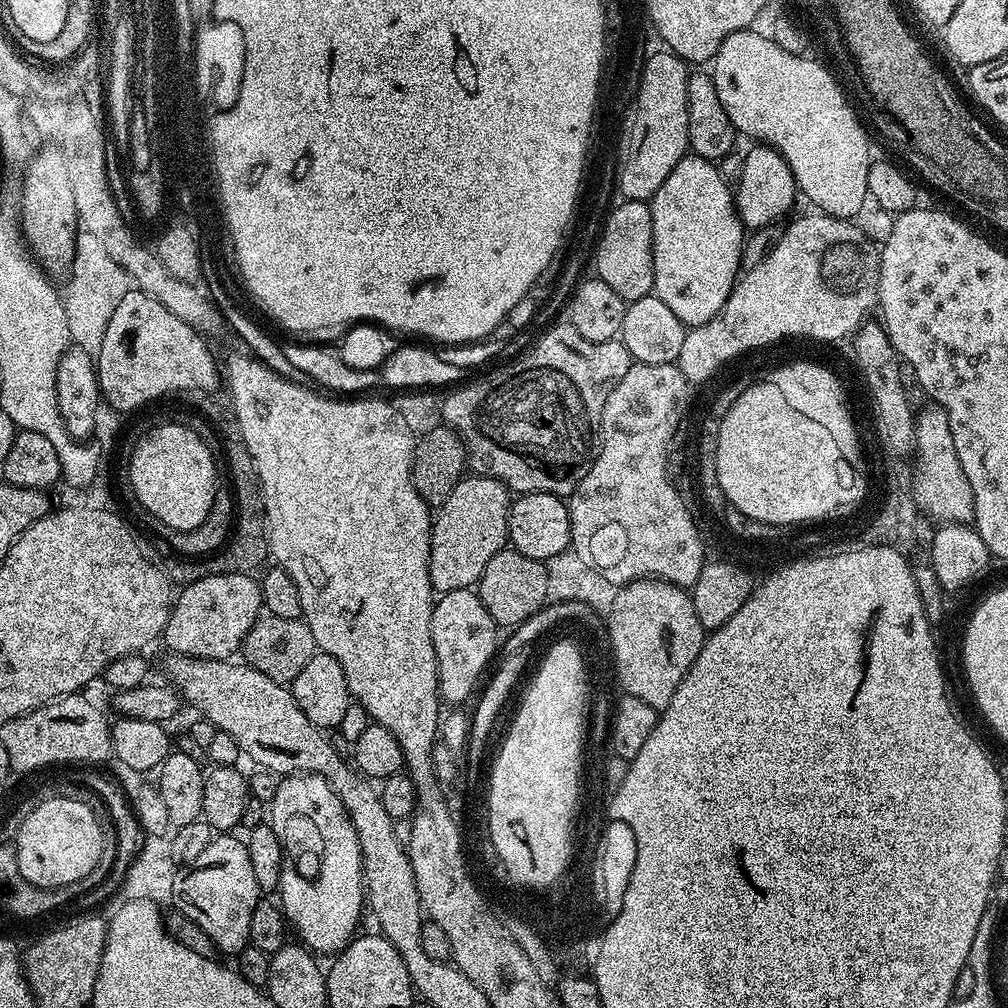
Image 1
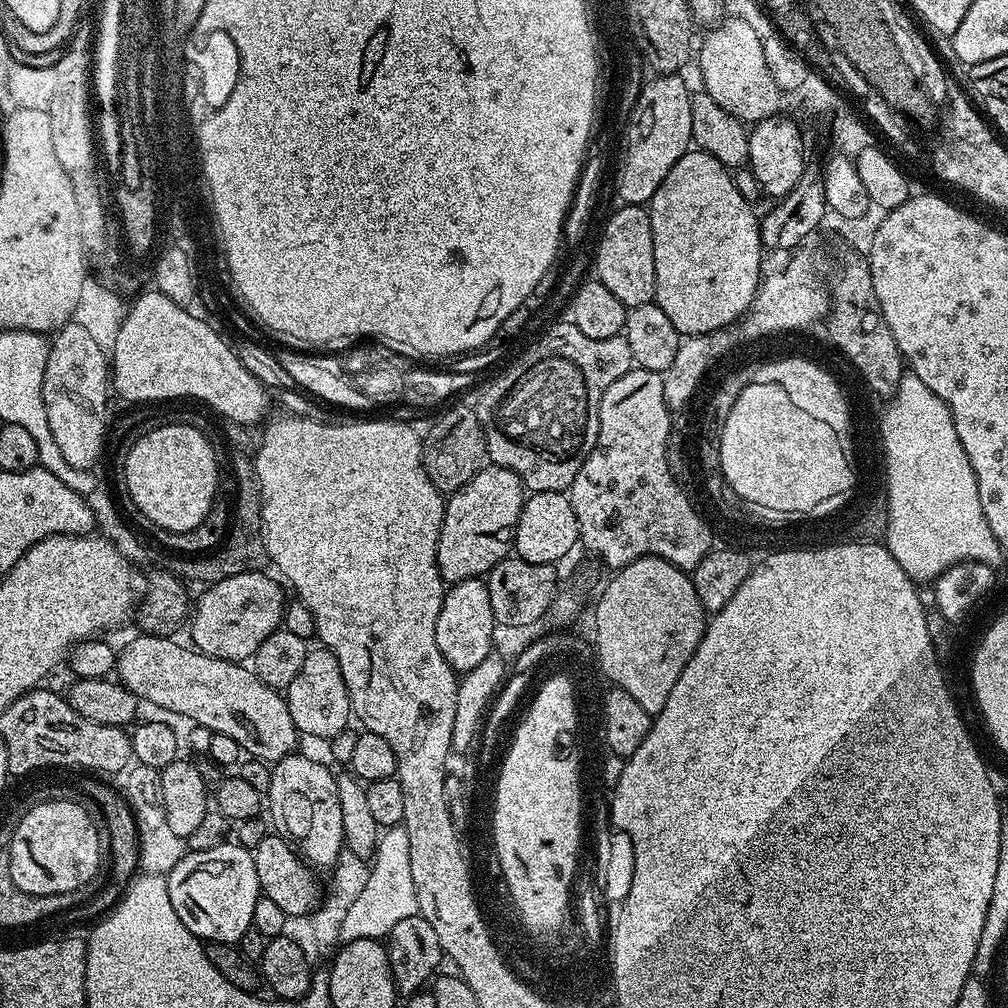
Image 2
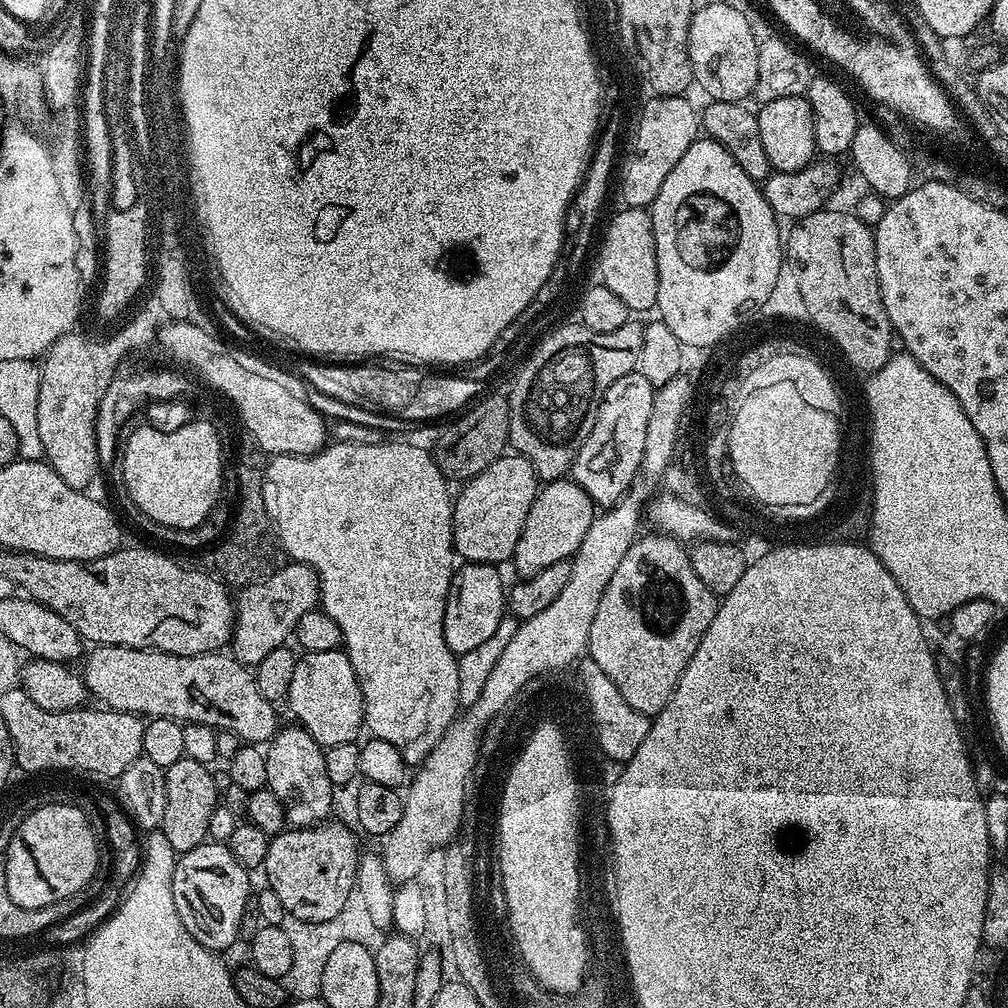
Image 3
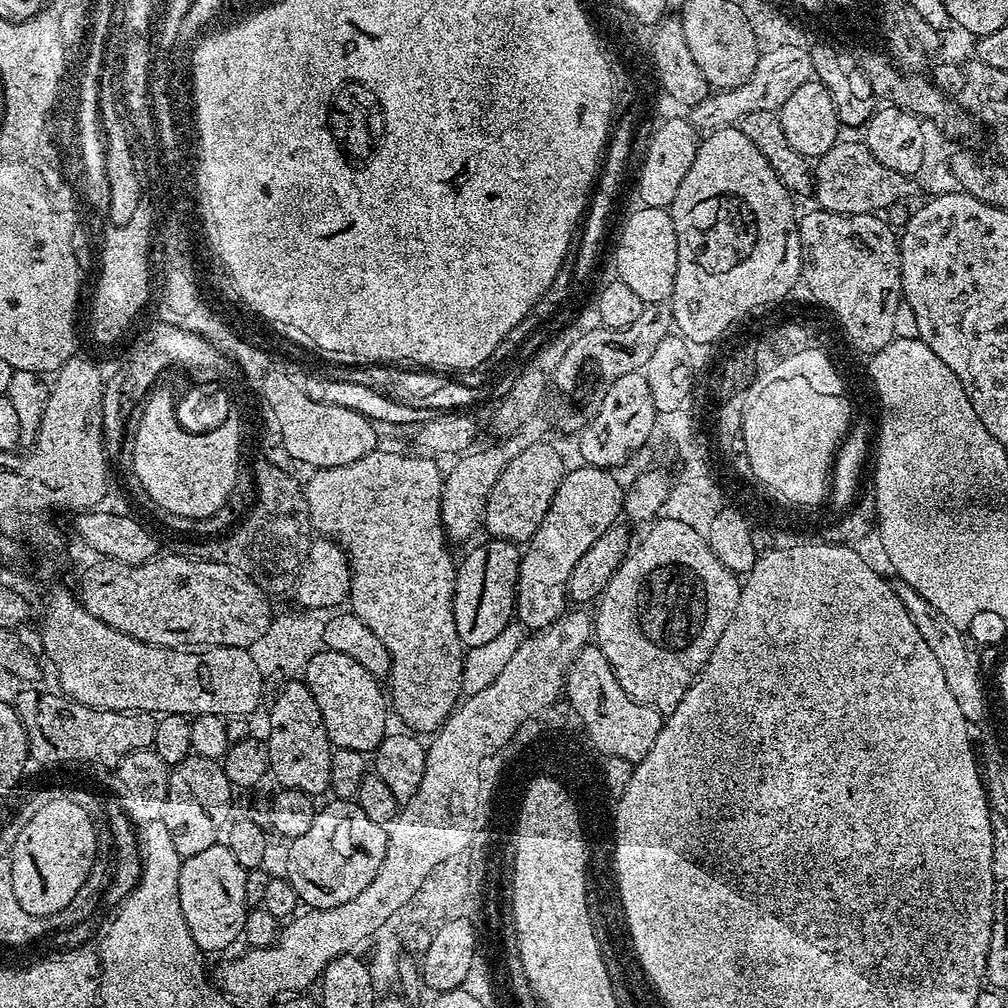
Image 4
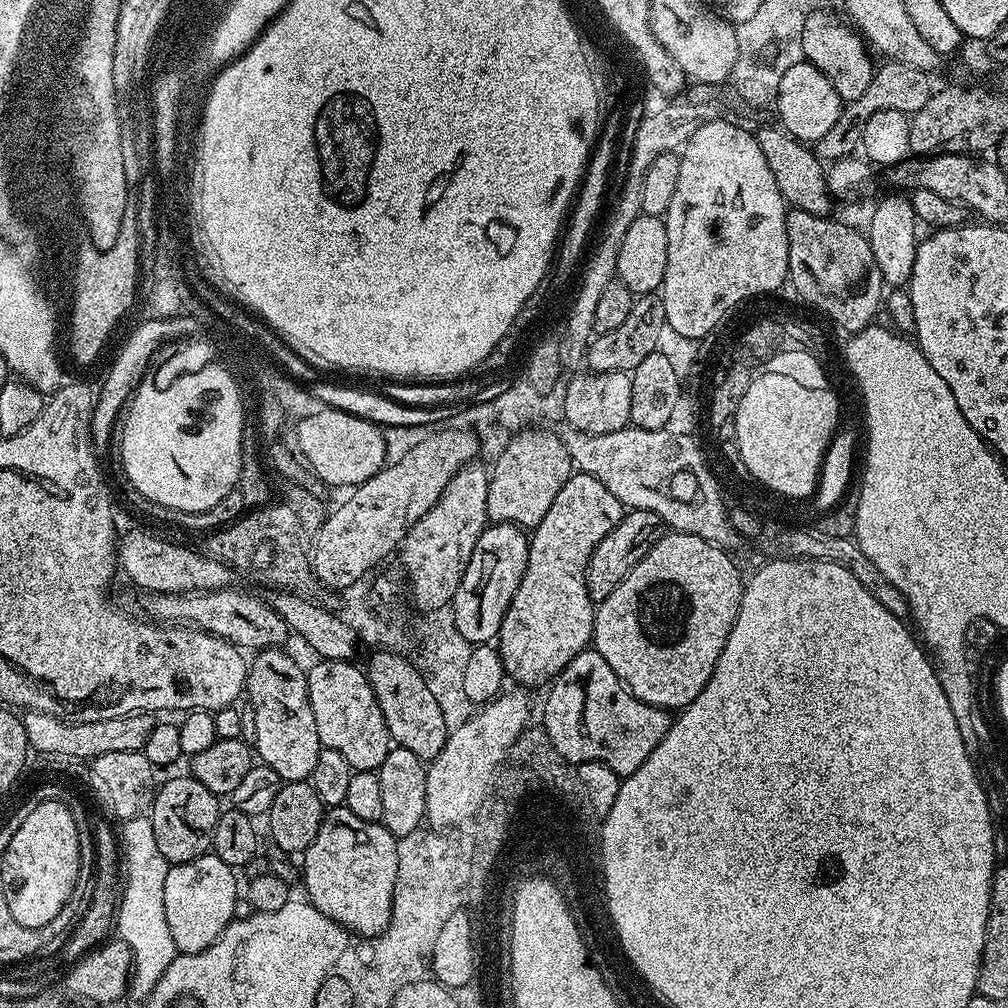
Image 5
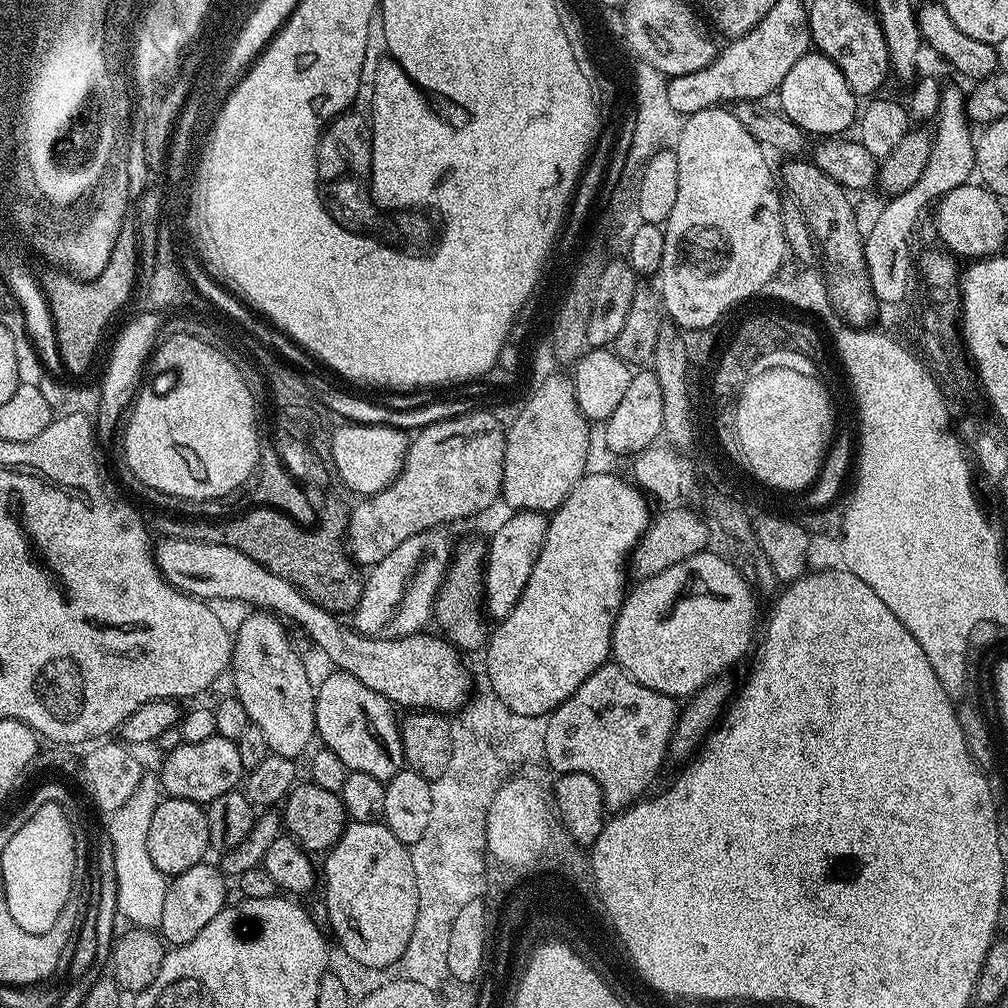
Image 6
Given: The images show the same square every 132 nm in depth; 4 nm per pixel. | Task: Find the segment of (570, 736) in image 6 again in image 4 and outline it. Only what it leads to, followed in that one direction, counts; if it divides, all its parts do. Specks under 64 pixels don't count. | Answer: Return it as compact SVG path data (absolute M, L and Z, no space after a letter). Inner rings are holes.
M586 646L574 658L564 678L563 695L568 695L571 715L580 719L588 740L600 751L601 757L613 756L629 762L641 760L654 746L662 723L661 713L642 706L629 698L618 686L606 658L595 646Z

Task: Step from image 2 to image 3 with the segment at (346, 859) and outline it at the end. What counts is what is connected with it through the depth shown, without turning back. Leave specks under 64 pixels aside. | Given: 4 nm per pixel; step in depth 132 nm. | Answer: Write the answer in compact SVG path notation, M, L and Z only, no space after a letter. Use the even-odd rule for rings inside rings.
M349 904L334 918L323 920L321 923L310 923L285 913L280 927L290 941L292 960L290 970L281 982L287 995L298 1000L313 1000L320 996L322 971L325 970L326 961L335 947L340 946L342 942L352 941L375 953L382 948L386 935L373 925L371 917L361 904Z

